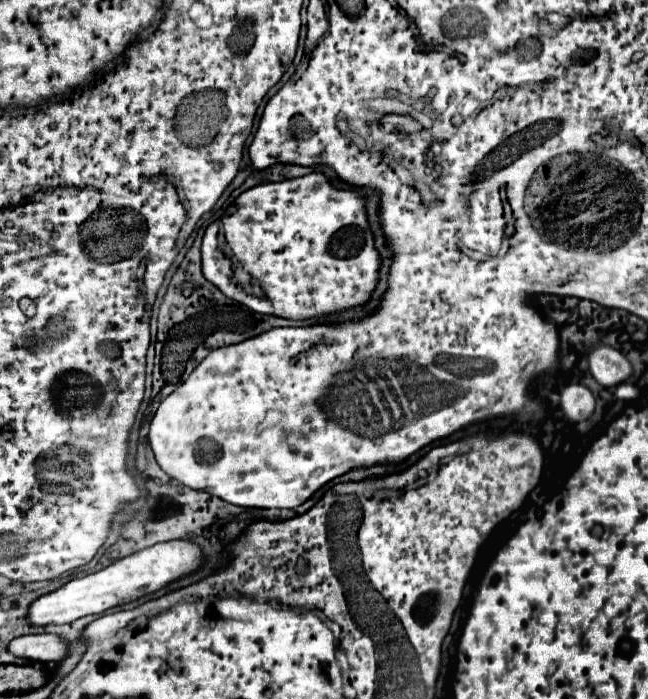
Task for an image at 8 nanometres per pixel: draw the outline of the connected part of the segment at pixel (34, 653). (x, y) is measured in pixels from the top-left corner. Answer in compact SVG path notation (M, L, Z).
M27 634L9 644L9 652L31 662L61 662L69 654L69 644L59 634Z

